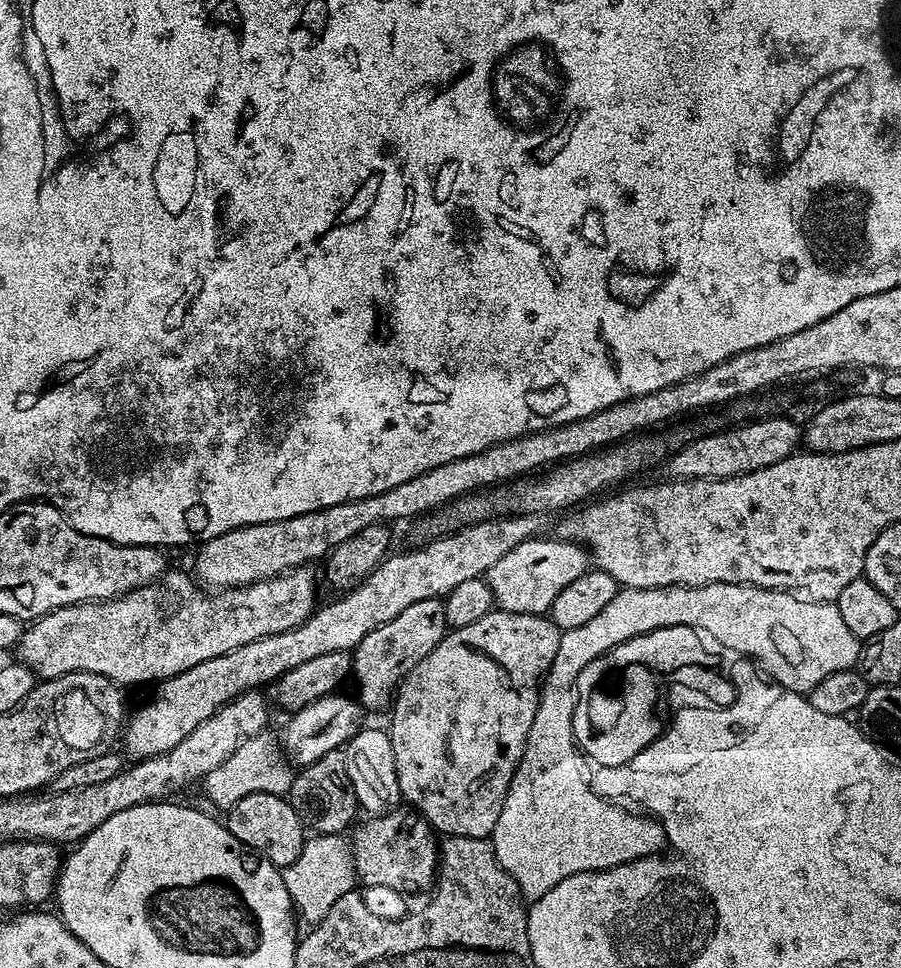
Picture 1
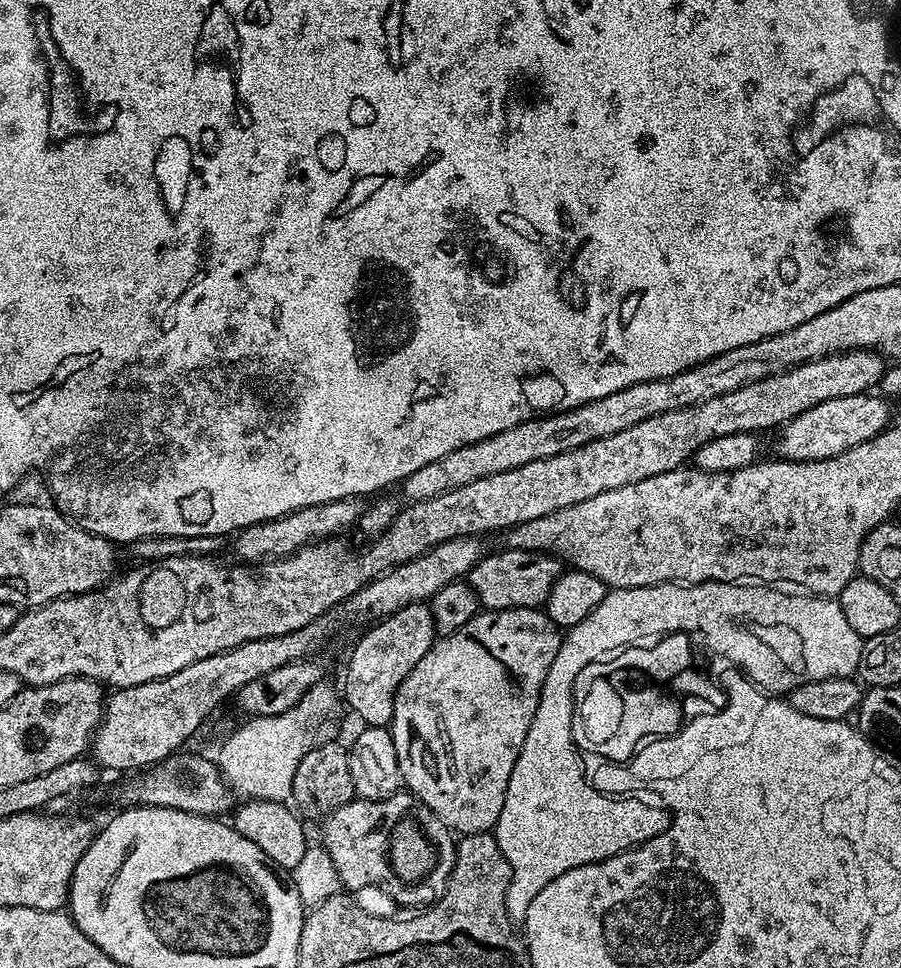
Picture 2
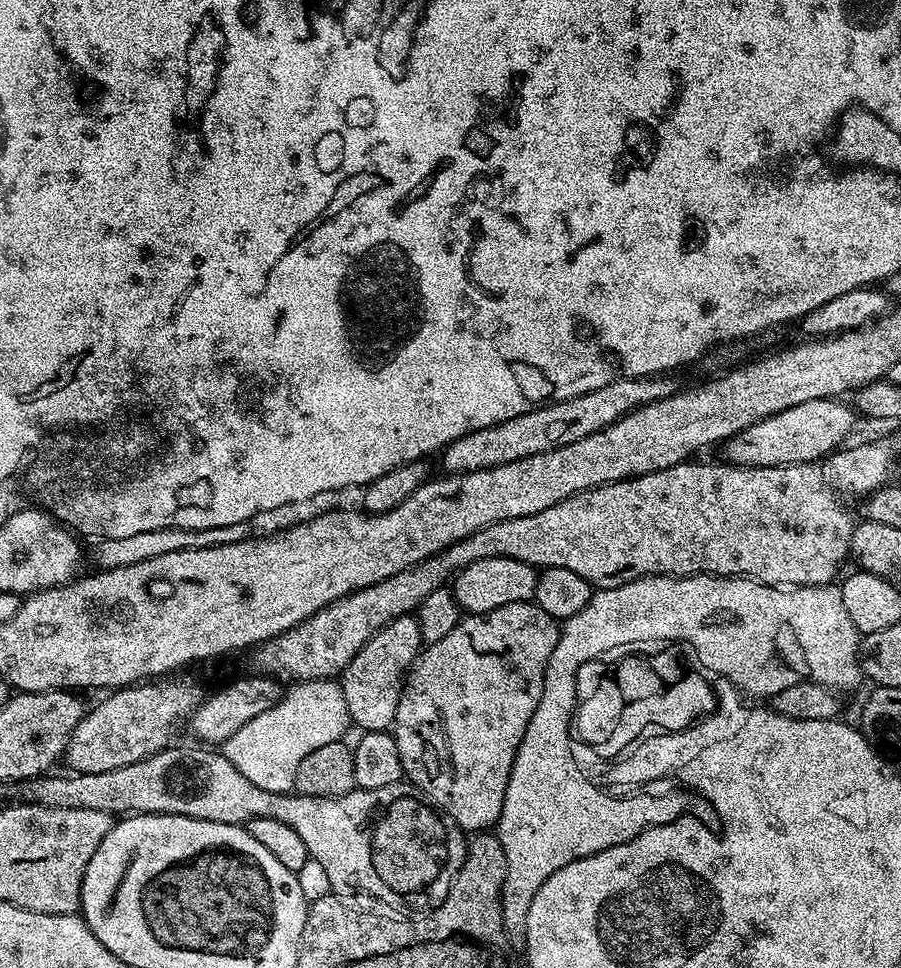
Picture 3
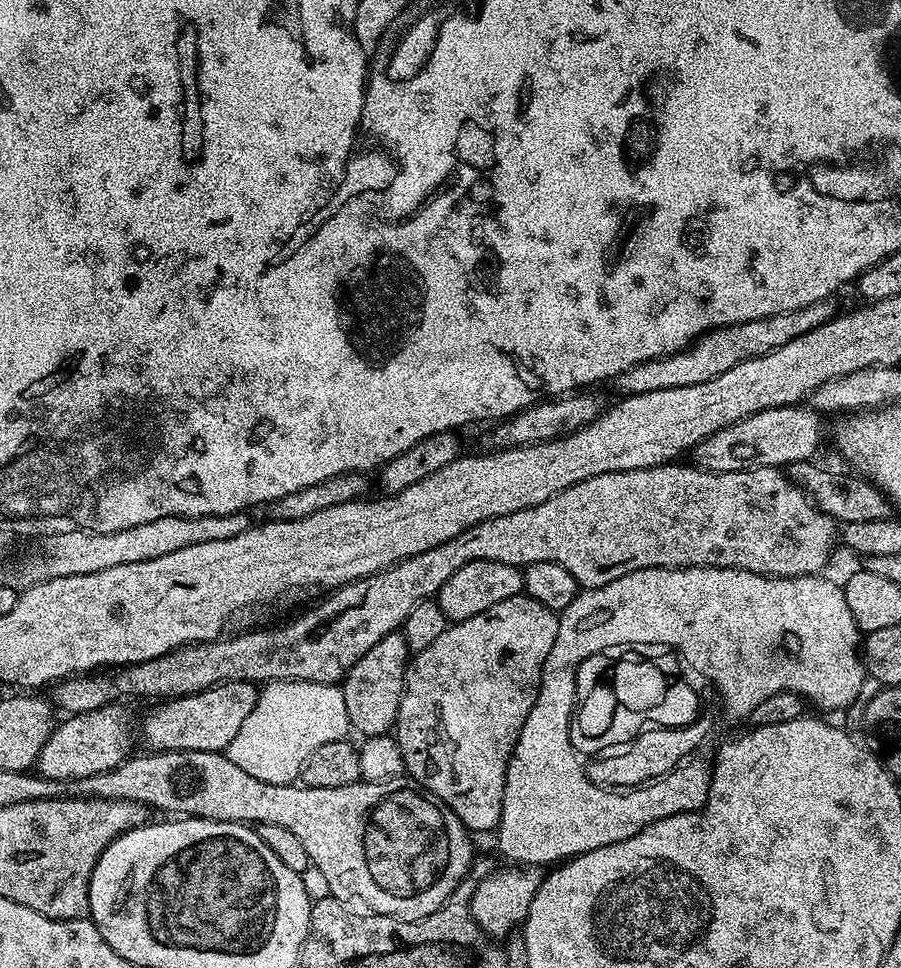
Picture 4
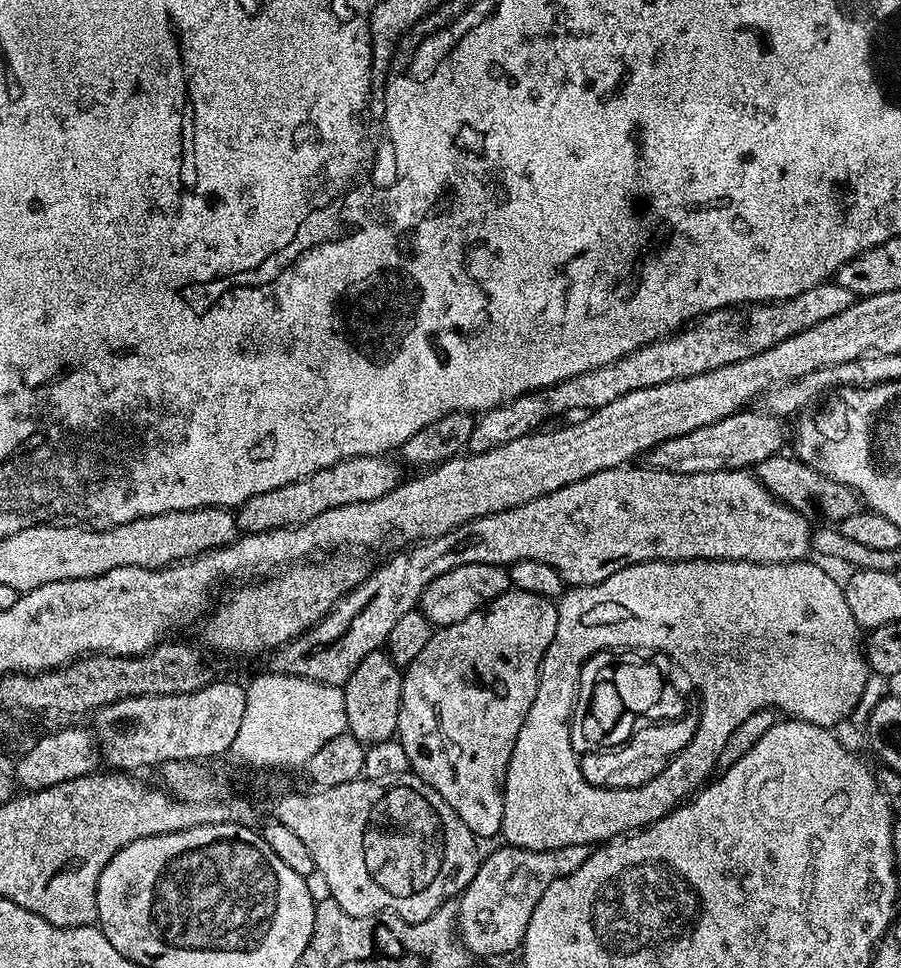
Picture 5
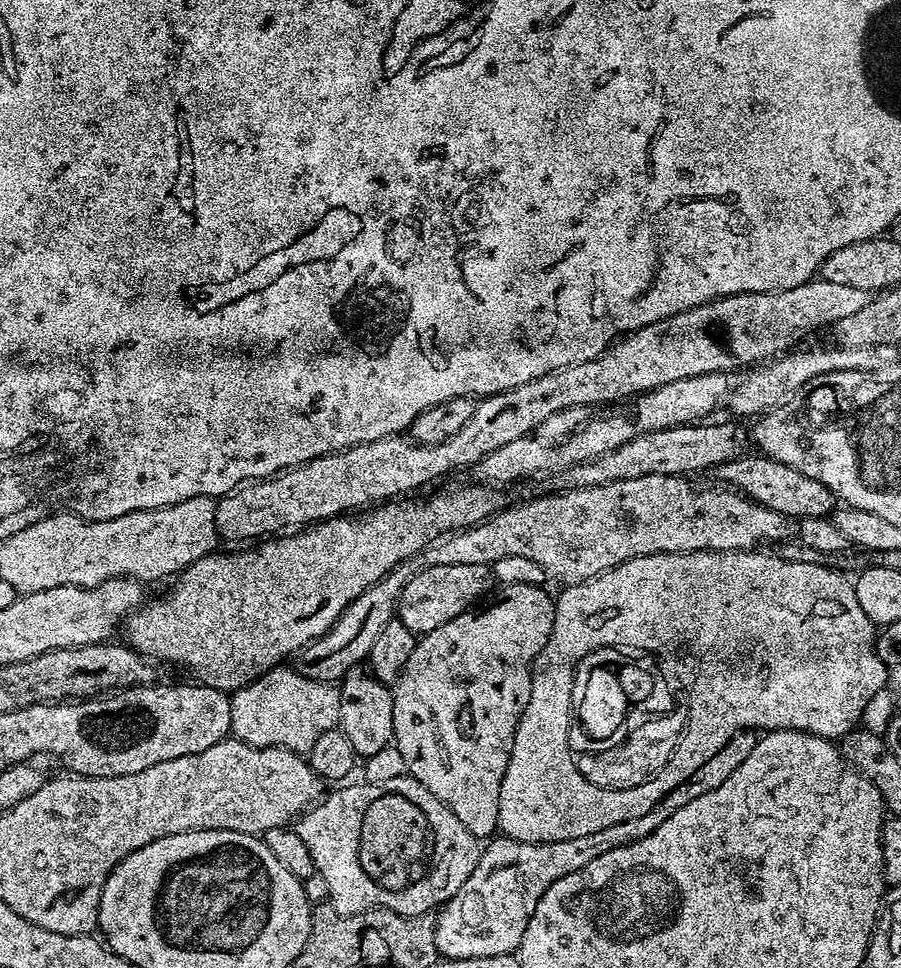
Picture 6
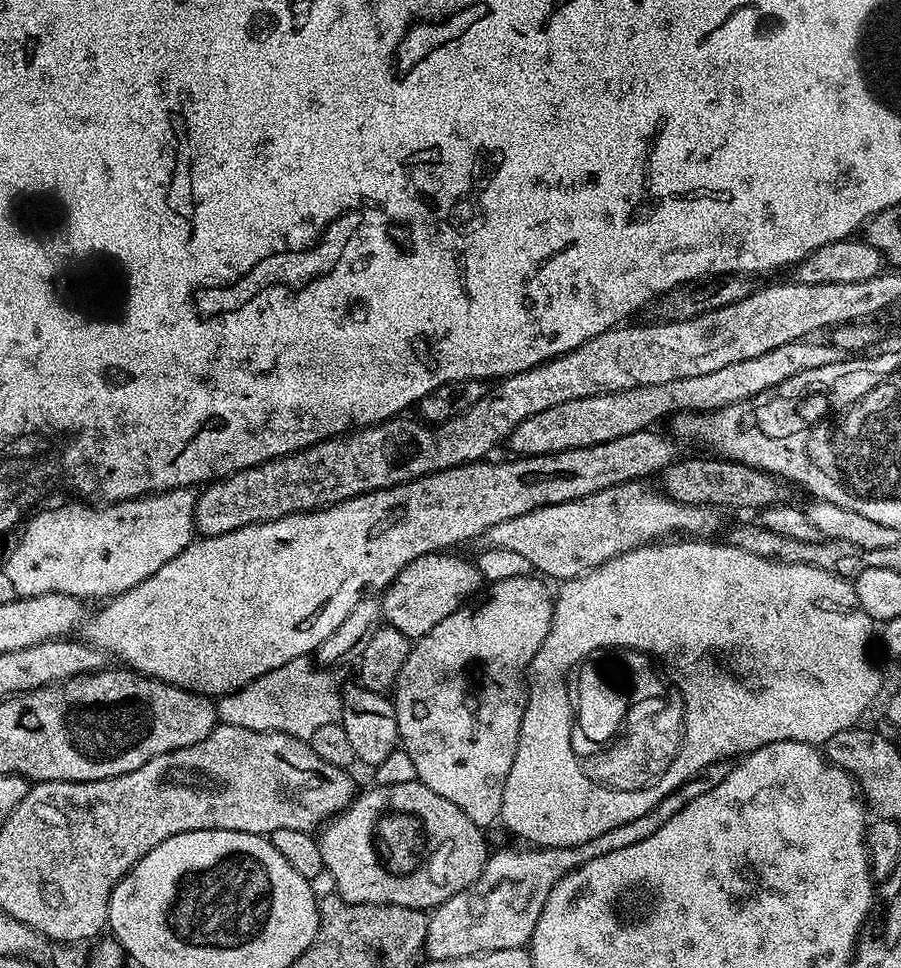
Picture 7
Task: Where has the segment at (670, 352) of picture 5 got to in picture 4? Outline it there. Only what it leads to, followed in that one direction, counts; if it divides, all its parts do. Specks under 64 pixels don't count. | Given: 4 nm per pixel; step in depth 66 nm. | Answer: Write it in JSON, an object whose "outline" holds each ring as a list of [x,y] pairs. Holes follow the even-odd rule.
{"outline":[[[835,299],[818,300],[798,310],[779,312],[766,318],[758,318],[741,324],[728,324],[724,328],[714,328],[698,337],[694,343],[680,352],[669,356],[660,356],[657,360],[648,360],[644,364],[634,366],[630,370],[615,377],[614,385],[624,396],[637,396],[643,392],[666,390],[668,387],[694,386],[698,382],[706,382],[736,364],[750,358],[758,358],[770,350],[778,350],[778,346],[786,346],[794,338],[822,326],[837,315]]]}

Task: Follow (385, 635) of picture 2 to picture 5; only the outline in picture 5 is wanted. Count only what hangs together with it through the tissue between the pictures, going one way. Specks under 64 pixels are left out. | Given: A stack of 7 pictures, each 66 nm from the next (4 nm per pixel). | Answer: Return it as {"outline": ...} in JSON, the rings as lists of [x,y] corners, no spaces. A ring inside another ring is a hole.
{"outline":[[[377,650],[366,654],[366,658],[358,662],[358,666],[342,686],[347,731],[351,732],[354,738],[362,741],[365,746],[390,740],[396,736],[401,679],[401,669],[393,664],[383,651]]]}

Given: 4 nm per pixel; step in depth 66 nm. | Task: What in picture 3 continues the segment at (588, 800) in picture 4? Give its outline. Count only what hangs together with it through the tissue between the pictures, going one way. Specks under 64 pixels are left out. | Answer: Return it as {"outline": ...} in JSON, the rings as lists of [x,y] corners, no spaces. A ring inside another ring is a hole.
{"outline":[[[701,574],[699,576],[643,576],[634,582],[626,582],[622,586],[601,588],[593,591],[590,602],[586,602],[586,606],[582,606],[582,610],[578,610],[578,614],[574,614],[569,620],[563,621],[563,623],[560,624],[558,646],[554,646],[554,654],[550,654],[550,662],[546,662],[542,698],[538,698],[538,710],[534,710],[534,718],[530,718],[530,726],[526,726],[526,734],[518,746],[518,754],[516,755],[516,761],[512,767],[510,782],[506,786],[506,798],[504,799],[502,814],[498,821],[498,835],[502,842],[502,850],[506,850],[506,866],[508,867],[508,873],[504,879],[503,893],[505,895],[512,894],[514,903],[520,904],[520,906],[528,905],[534,898],[534,894],[538,894],[538,886],[542,886],[542,882],[546,882],[546,878],[550,878],[550,874],[554,874],[554,870],[562,870],[562,866],[566,866],[578,858],[593,856],[602,850],[606,850],[610,846],[626,842],[630,838],[634,838],[636,835],[640,835],[652,827],[660,827],[663,824],[672,823],[680,816],[685,815],[685,813],[696,816],[700,820],[716,819],[715,812],[710,806],[710,802],[704,799],[703,795],[693,794],[688,790],[683,790],[684,792],[660,792],[657,796],[651,796],[648,790],[640,790],[637,791],[640,792],[637,796],[632,796],[629,800],[623,800],[620,796],[607,796],[602,789],[595,788],[595,786],[584,777],[584,772],[576,765],[576,756],[572,753],[572,744],[574,745],[572,735],[574,732],[578,670],[582,666],[586,666],[586,662],[599,660],[605,654],[612,654],[615,648],[620,648],[623,644],[648,644],[651,640],[667,642],[672,636],[690,638],[692,644],[696,644],[697,647],[700,647],[700,651],[694,655],[695,659],[704,663],[710,671],[717,672],[720,676],[725,676],[734,687],[741,688],[741,690],[736,690],[743,693],[745,697],[764,696],[764,698],[770,698],[774,694],[778,694],[778,690],[786,690],[786,686],[794,686],[794,682],[798,682],[799,680],[813,680],[819,684],[824,684],[827,688],[834,688],[837,690],[852,688],[859,680],[862,680],[860,667],[862,633],[854,626],[854,622],[850,622],[850,614],[846,614],[846,605],[842,602],[842,594],[840,593],[839,587],[833,586],[832,584],[819,584],[813,588],[792,586],[785,590],[783,587],[773,586],[771,584],[760,584],[757,580],[749,580],[743,576],[710,576]]]}

